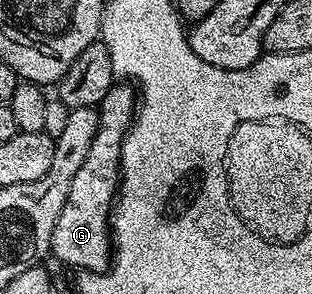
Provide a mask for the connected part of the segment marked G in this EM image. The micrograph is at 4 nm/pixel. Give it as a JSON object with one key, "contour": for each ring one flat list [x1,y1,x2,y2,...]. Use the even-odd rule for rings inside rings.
{"contour":[[113,83,111,90,98,106,98,134,90,142,90,154,82,162,78,174,70,182,66,206,54,222,51,255,75,270,106,272,112,263,113,245,110,243,110,213,120,186,120,155,128,131,138,111,138,92,131,83]]}

